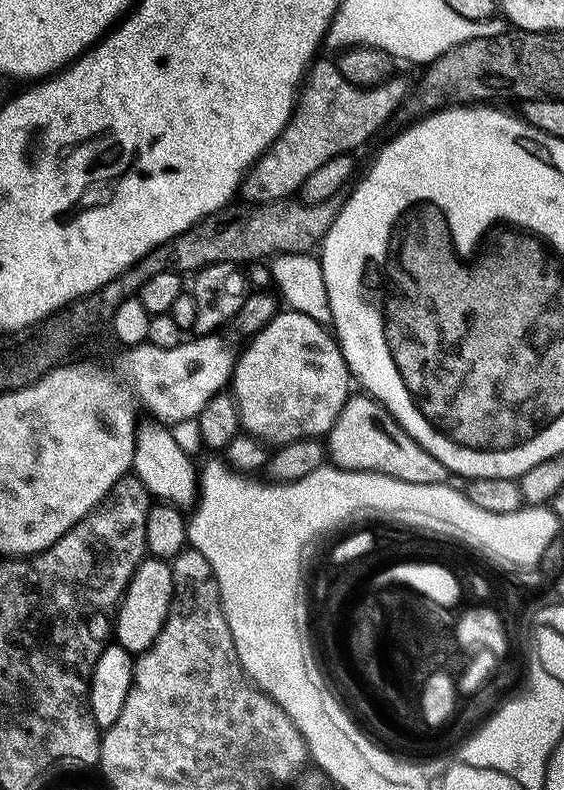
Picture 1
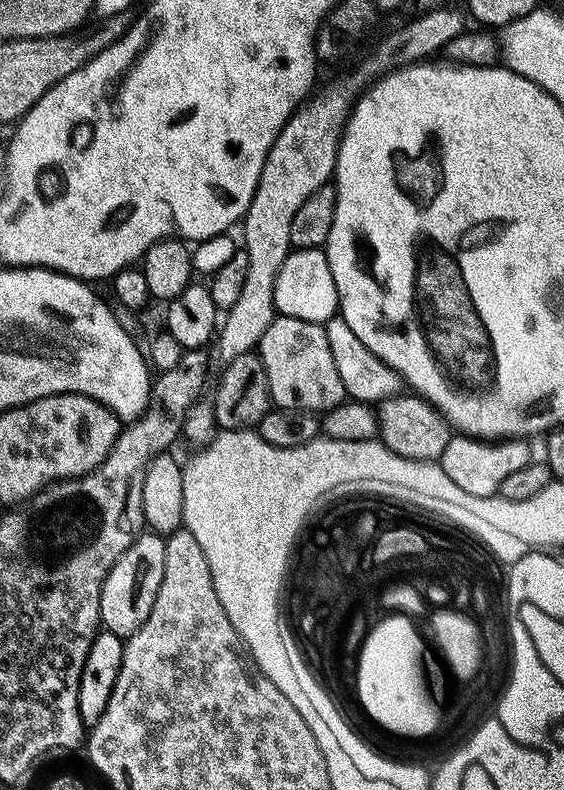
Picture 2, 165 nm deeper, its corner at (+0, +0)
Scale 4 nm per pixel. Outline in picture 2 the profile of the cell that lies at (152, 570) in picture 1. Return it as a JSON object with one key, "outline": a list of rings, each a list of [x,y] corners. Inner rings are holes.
{"outline":[[[151,530],[141,531],[134,543],[114,562],[106,574],[100,595],[100,623],[122,638],[133,636],[150,618],[158,586],[162,586],[162,570],[166,566],[165,537]]]}

